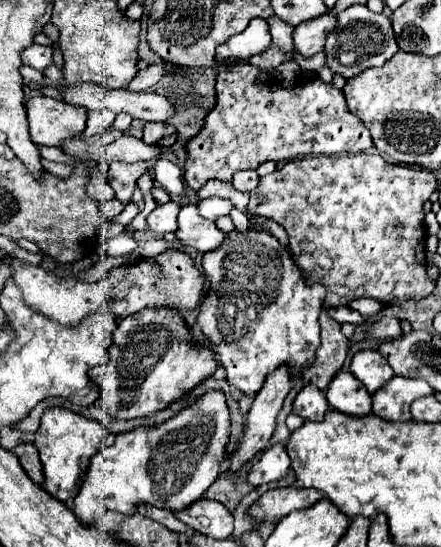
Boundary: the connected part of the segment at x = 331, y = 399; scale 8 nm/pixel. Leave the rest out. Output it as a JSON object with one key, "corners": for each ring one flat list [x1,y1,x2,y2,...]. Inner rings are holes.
{"corners":[[340,371,332,377,326,389,326,399,330,407,346,415,368,415,372,409,370,393,348,371]]}

